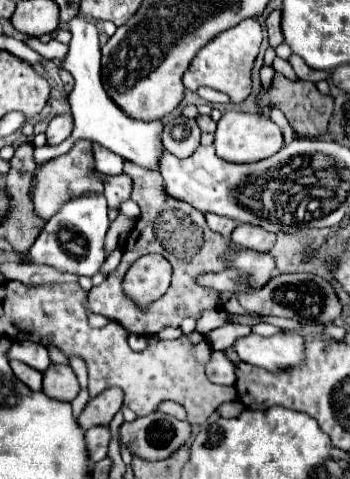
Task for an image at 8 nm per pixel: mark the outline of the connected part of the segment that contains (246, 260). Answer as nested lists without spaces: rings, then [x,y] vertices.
[[[243,249],[241,253],[235,253],[235,259],[229,259],[229,267],[235,267],[243,273],[249,273],[249,285],[255,289],[259,285],[265,285],[269,275],[275,271],[275,261],[269,253],[255,253],[249,249]]]

